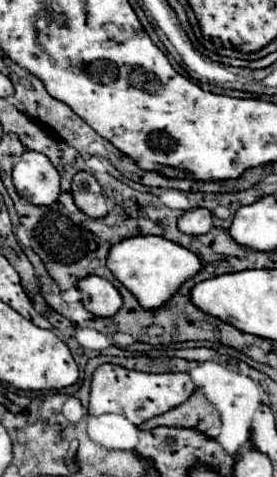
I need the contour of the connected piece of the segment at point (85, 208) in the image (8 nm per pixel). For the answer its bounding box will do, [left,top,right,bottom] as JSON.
[71,172,109,218]

